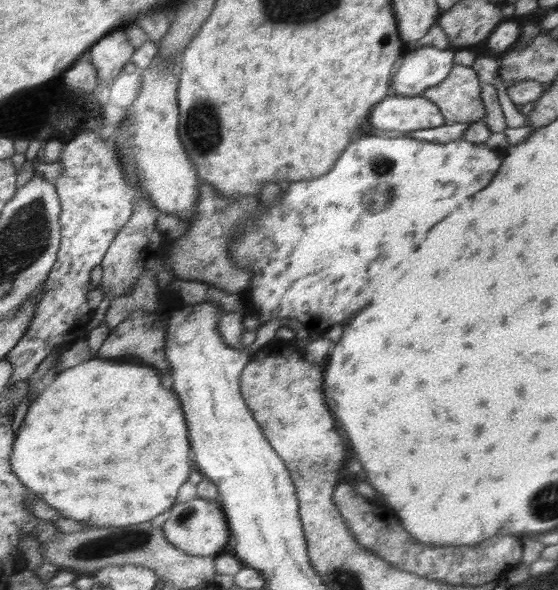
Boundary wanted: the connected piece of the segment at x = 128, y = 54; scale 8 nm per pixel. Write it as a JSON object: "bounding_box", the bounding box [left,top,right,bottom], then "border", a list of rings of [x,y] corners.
{"bounding_box":[91,28,136,87],"border":[[[116,28],[110,35],[106,35],[91,49],[92,65],[96,66],[96,77],[101,87],[110,84],[123,73],[123,69],[130,64],[136,49],[128,41],[126,31]]]}

